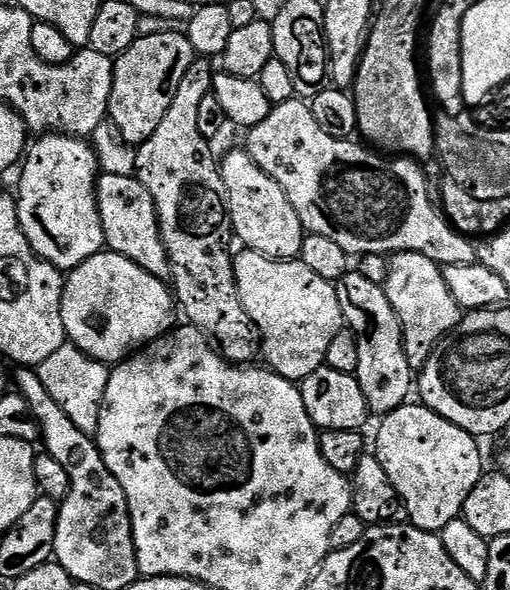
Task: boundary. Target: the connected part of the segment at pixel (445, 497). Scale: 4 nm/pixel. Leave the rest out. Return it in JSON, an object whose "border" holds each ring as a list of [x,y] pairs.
{"border":[[[421,404],[396,408],[379,422],[373,449],[380,464],[384,464],[384,472],[388,472],[388,480],[392,480],[395,495],[406,508],[409,525],[440,532],[461,515],[468,492],[482,479],[479,439]]]}

